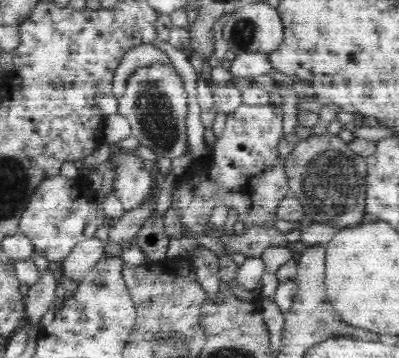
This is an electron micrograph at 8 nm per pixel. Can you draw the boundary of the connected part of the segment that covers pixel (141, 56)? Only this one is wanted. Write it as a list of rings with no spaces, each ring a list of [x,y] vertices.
[[[138,44],[127,50],[116,68],[112,82],[112,95],[119,98],[124,95],[127,79],[136,68],[153,63],[170,64],[167,53],[155,48],[154,44]]]

